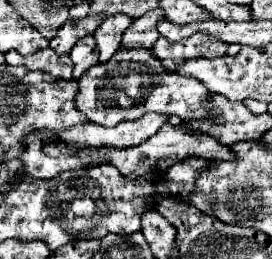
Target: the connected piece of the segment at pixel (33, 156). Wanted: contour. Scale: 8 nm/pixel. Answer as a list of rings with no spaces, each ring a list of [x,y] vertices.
[[[28,136],[28,146],[24,152],[24,170],[28,176],[32,178],[54,178],[56,174],[64,172],[64,170],[76,170],[76,168],[84,168],[90,166],[88,162],[82,162],[82,158],[50,158],[40,150],[40,138],[36,136]]]

